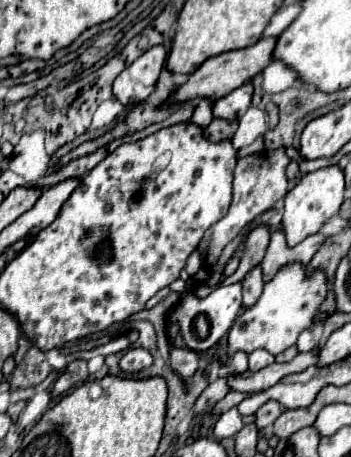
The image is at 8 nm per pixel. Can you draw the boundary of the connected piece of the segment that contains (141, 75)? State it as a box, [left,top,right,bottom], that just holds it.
[114,45,166,105]

